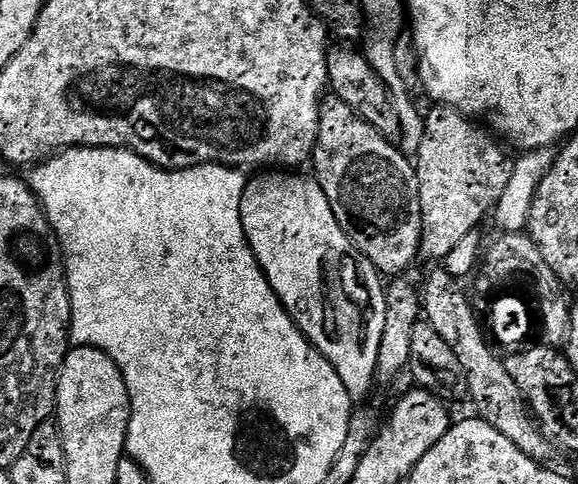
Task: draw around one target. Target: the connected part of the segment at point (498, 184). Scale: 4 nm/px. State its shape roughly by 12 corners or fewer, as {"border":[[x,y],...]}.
{"border":[[450,106],[413,163],[419,246],[443,262],[492,215],[515,160]]}

